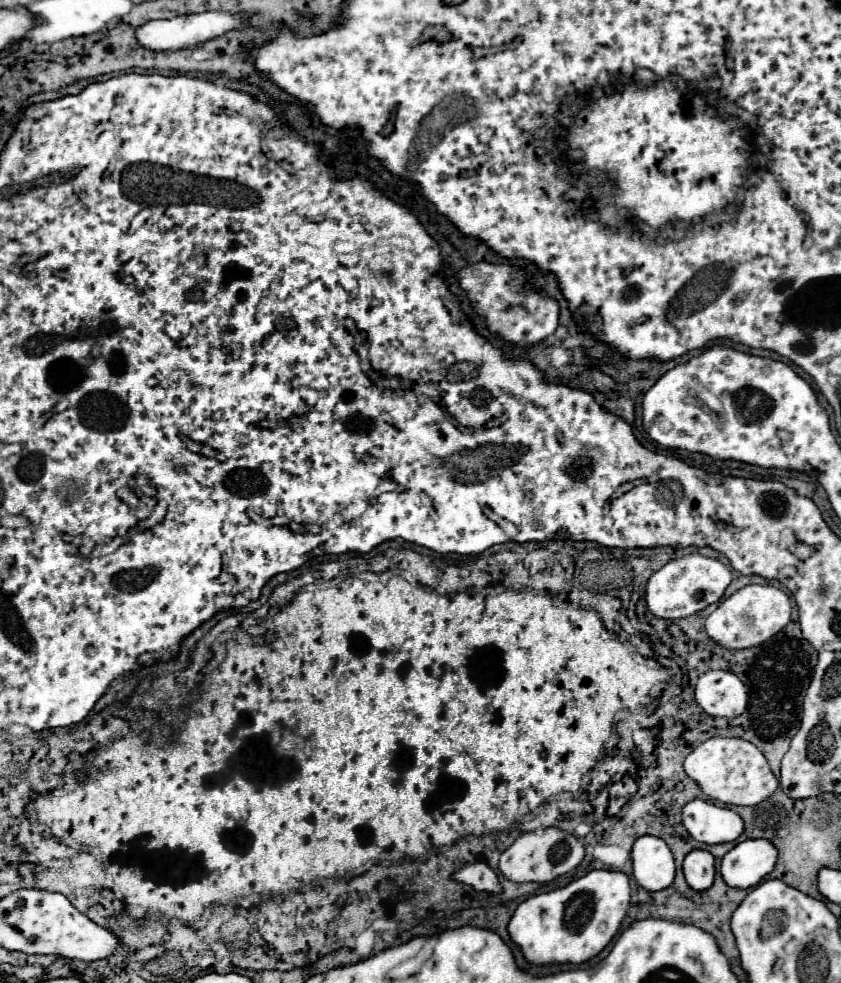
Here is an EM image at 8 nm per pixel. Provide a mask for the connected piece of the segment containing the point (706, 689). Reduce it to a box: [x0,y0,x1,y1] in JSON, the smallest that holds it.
[695,671,747,719]

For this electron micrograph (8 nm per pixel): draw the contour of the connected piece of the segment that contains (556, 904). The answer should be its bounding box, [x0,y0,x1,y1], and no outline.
[507,869,631,965]

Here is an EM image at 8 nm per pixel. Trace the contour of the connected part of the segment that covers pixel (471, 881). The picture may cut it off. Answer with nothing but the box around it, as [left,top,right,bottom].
[453,861,495,895]

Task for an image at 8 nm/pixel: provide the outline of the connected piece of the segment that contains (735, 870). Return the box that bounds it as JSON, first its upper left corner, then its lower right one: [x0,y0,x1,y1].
[721,839,777,889]

